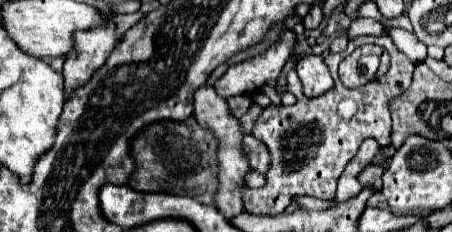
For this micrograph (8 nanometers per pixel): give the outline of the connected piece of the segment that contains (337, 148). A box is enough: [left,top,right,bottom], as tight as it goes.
[242,35,414,215]

